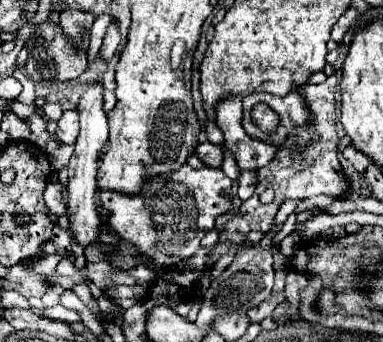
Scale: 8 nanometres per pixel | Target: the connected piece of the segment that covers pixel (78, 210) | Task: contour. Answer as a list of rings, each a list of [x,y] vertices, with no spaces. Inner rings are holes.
[[[94,79],[78,101],[80,113],[80,137],[74,145],[74,155],[68,165],[68,205],[70,205],[70,229],[82,247],[94,245],[100,231],[100,217],[96,213],[96,171],[98,155],[108,139],[108,121],[102,109],[102,79]]]

